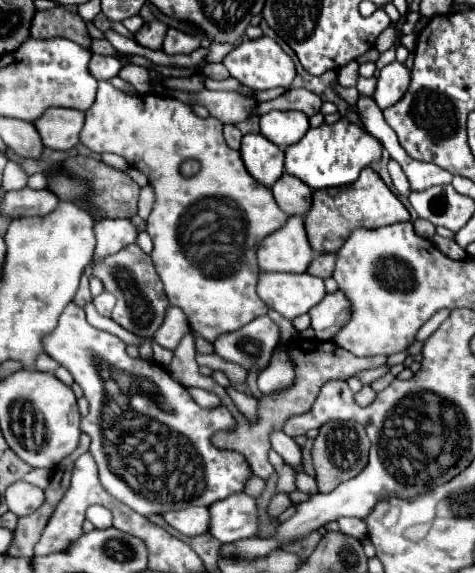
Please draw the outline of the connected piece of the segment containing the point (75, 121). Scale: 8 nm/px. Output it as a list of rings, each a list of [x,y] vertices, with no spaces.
[[[47,108],[43,112],[43,116],[39,116],[39,120],[35,120],[35,128],[41,136],[41,142],[45,148],[53,148],[53,150],[71,150],[77,142],[79,142],[79,132],[83,128],[83,112],[79,110],[71,110],[71,108]]]

